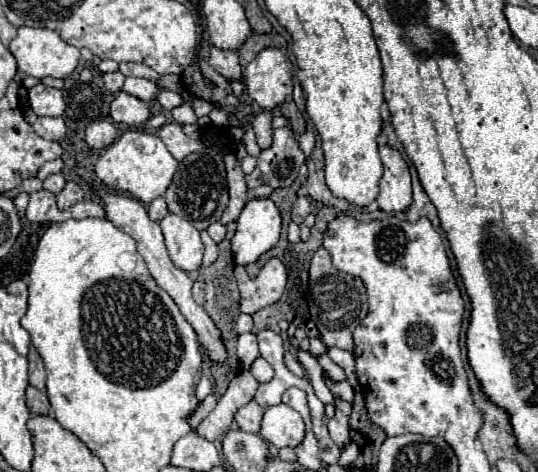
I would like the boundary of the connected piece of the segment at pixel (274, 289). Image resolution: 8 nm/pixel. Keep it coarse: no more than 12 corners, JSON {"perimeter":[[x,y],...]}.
{"perimeter":[[274,258],[274,276],[252,280],[234,268],[240,312],[254,314],[280,300],[288,272]]}

